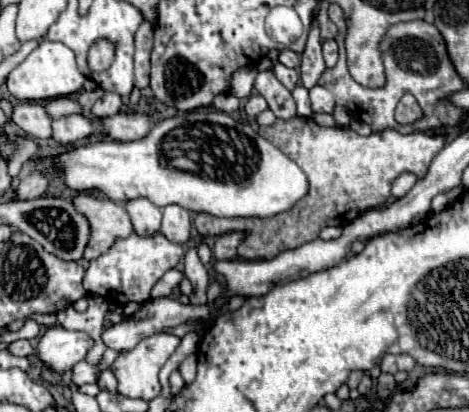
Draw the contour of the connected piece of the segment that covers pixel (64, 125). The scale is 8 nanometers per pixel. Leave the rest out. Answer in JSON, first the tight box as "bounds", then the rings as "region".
{"bounds":[53,114,95,146],"region":[[[71,114],[53,120],[53,140],[67,146],[79,140],[89,138],[95,132],[95,126],[83,114]]]}

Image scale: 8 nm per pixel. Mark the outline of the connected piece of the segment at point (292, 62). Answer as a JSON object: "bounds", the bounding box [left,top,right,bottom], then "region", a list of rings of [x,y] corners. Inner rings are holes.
{"bounds":[279,50,301,68],"region":[[[283,50],[283,52],[279,52],[279,62],[281,64],[285,64],[287,68],[297,68],[299,64],[301,64],[301,58],[299,58],[299,54],[295,54],[293,50]]]}

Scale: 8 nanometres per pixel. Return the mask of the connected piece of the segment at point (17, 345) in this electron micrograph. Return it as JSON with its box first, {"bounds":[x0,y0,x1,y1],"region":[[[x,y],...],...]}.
{"bounds":[9,340,35,356],"region":[[[15,340],[15,342],[11,342],[9,352],[11,352],[13,356],[31,356],[31,354],[35,352],[35,348],[31,346],[29,340]]]}

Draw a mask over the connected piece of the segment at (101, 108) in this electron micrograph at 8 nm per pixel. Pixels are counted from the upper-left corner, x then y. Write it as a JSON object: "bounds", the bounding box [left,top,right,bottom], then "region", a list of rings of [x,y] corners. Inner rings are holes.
{"bounds":[91,92,123,116],"region":[[[107,92],[101,100],[97,100],[95,104],[93,104],[93,108],[91,108],[91,114],[93,116],[115,116],[119,110],[121,110],[121,106],[123,106],[123,100],[121,100],[121,96],[119,94],[115,94],[115,92]]]}

